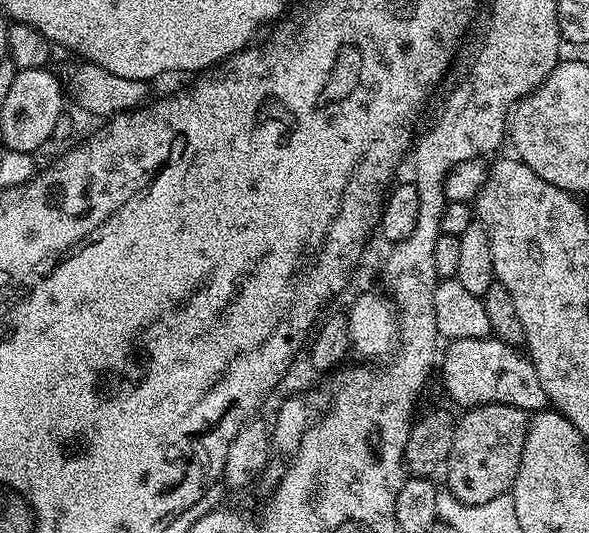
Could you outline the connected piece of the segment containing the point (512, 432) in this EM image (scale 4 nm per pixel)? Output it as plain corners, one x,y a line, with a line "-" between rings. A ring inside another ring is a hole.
489,403
483,407
472,407
461,412
456,422
456,441
452,441
452,453
444,468
445,486
464,505
484,505
484,501
492,501
496,497
507,494
516,481
516,473
520,469
520,457
524,453
527,412
516,409
512,405

